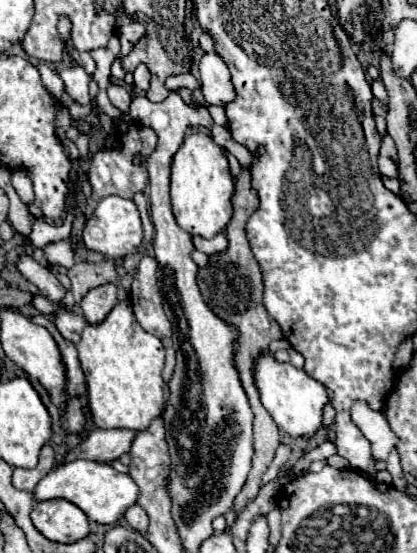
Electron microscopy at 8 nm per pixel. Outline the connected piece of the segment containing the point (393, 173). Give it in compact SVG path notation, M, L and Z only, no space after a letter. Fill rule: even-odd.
M379 157L379 173L381 177L397 177L397 165L391 159Z

